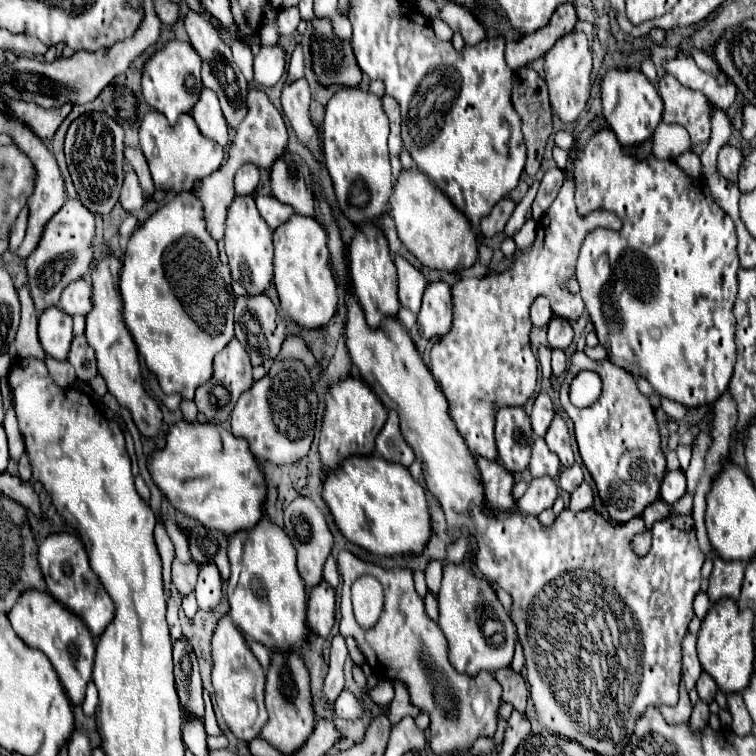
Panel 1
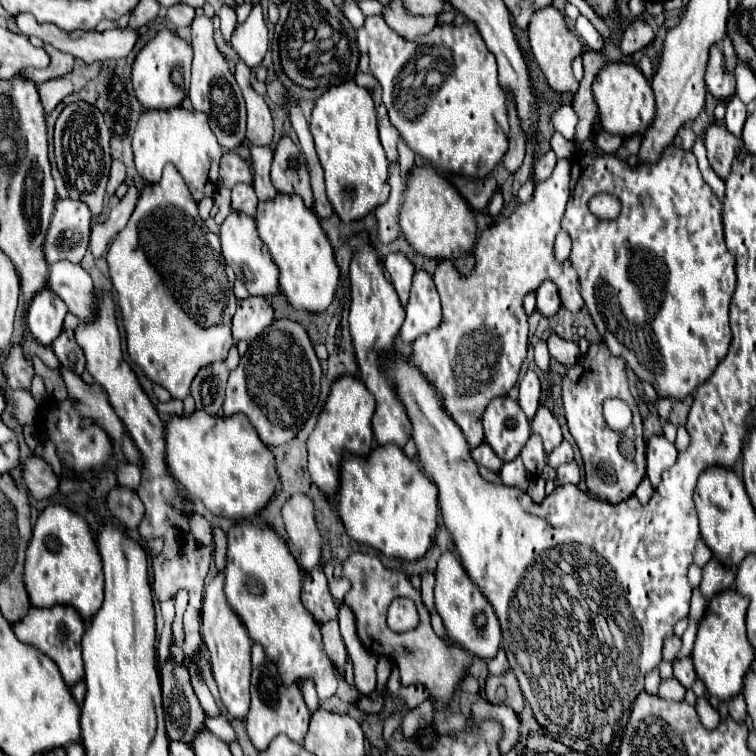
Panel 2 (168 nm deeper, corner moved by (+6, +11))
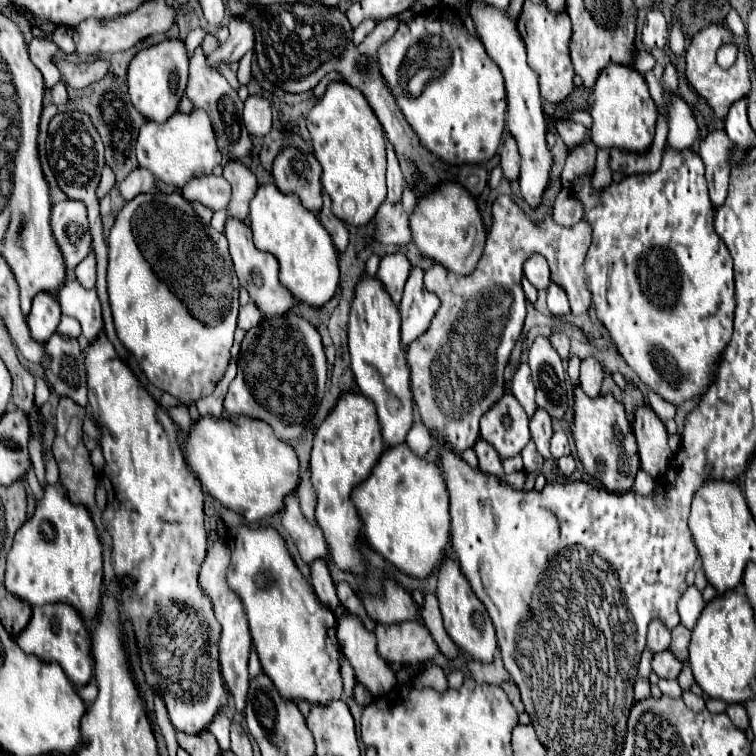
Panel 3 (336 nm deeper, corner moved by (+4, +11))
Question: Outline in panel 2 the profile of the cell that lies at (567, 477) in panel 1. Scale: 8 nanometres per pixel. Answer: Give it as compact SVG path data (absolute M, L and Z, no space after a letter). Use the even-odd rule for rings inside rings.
M562 441L550 455L548 455L548 465L550 467L560 467L564 463L570 463L574 457L572 457L572 447L568 441Z

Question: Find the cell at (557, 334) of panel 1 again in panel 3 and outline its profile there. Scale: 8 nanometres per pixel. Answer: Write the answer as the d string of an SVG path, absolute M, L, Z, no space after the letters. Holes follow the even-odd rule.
M534 255L530 257L530 261L526 261L526 271L524 277L540 291L546 291L550 287L550 269L548 263L542 255Z

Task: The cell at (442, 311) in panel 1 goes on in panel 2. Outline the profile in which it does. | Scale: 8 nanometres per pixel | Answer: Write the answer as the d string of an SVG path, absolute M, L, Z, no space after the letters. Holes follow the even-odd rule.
M416 271L410 291L410 301L406 305L406 319L400 327L400 337L412 343L418 335L432 331L442 321L440 297L434 287L432 275L426 271Z

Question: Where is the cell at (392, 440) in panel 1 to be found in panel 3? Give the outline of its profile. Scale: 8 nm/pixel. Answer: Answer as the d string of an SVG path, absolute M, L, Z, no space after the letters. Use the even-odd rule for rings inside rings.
M364 275L356 285L348 323L348 347L358 389L376 405L384 443L388 447L404 443L406 433L412 427L414 399L410 391L408 363L400 343L400 311L394 301L390 301L386 287L382 287L376 277Z

